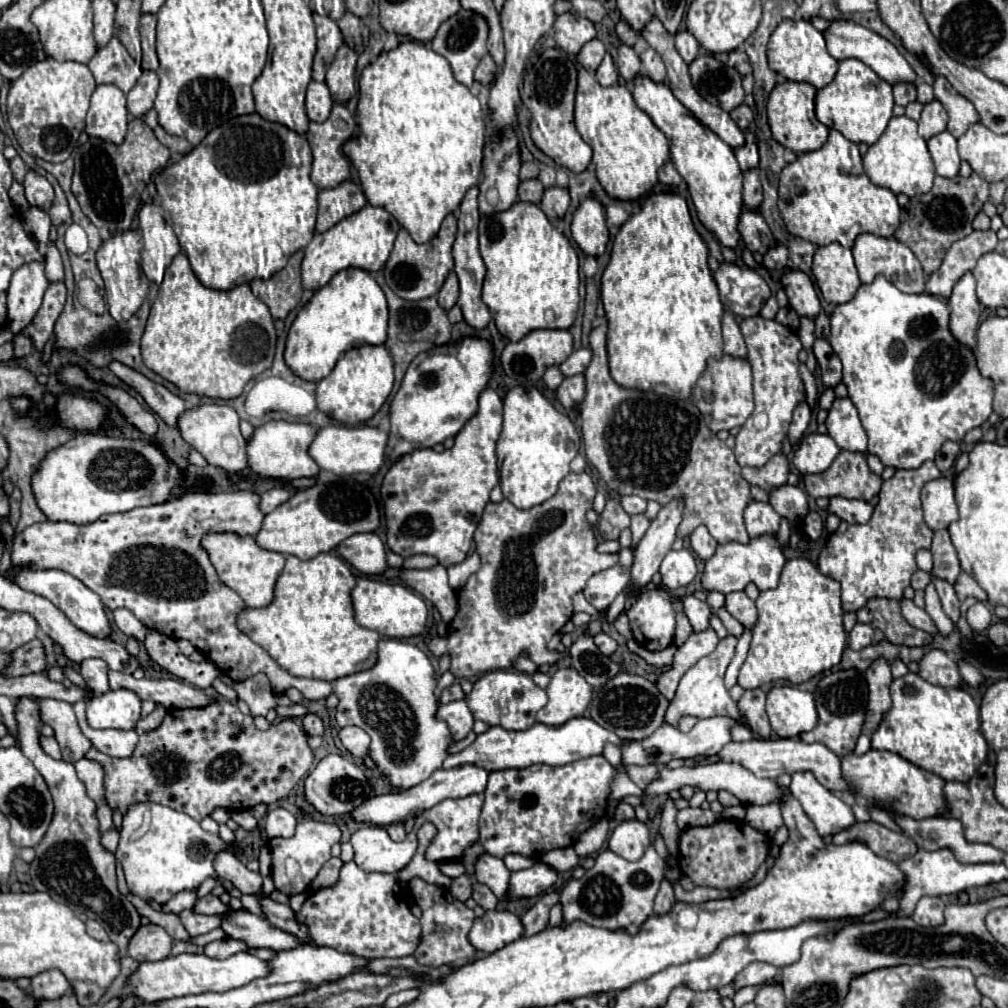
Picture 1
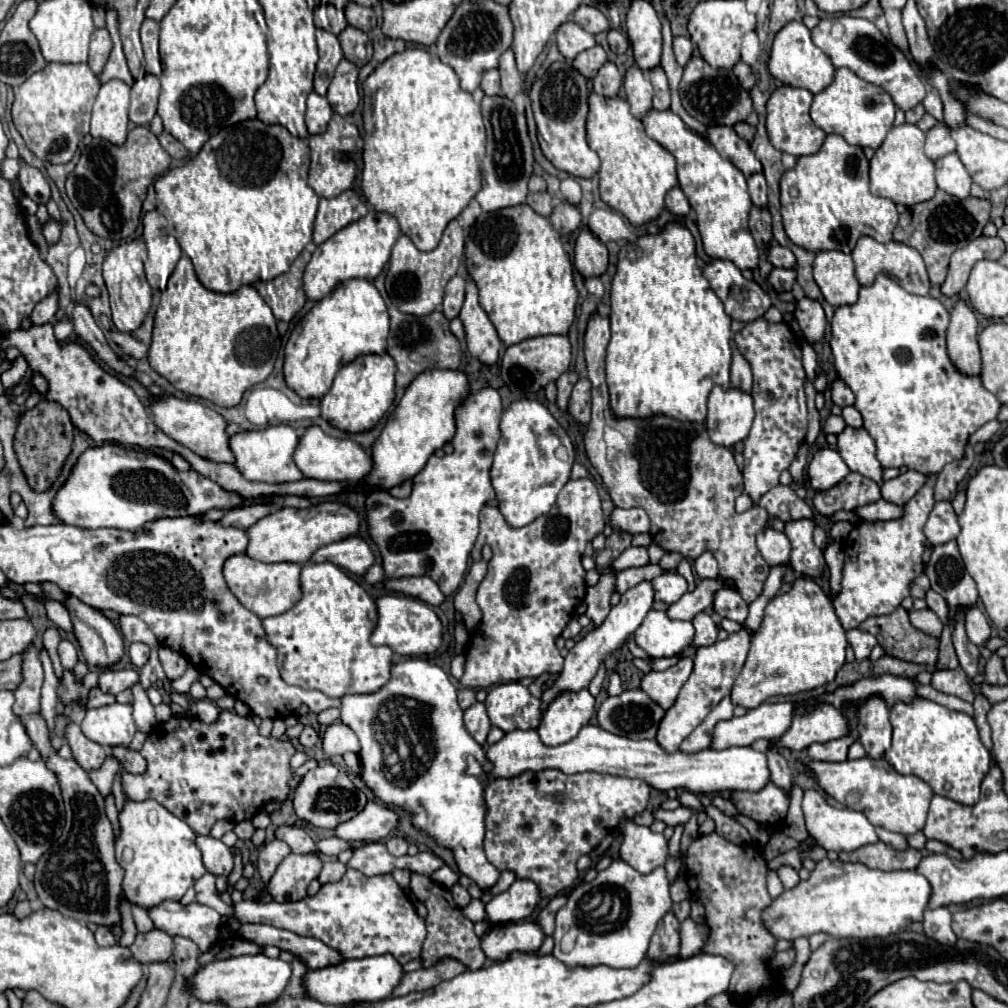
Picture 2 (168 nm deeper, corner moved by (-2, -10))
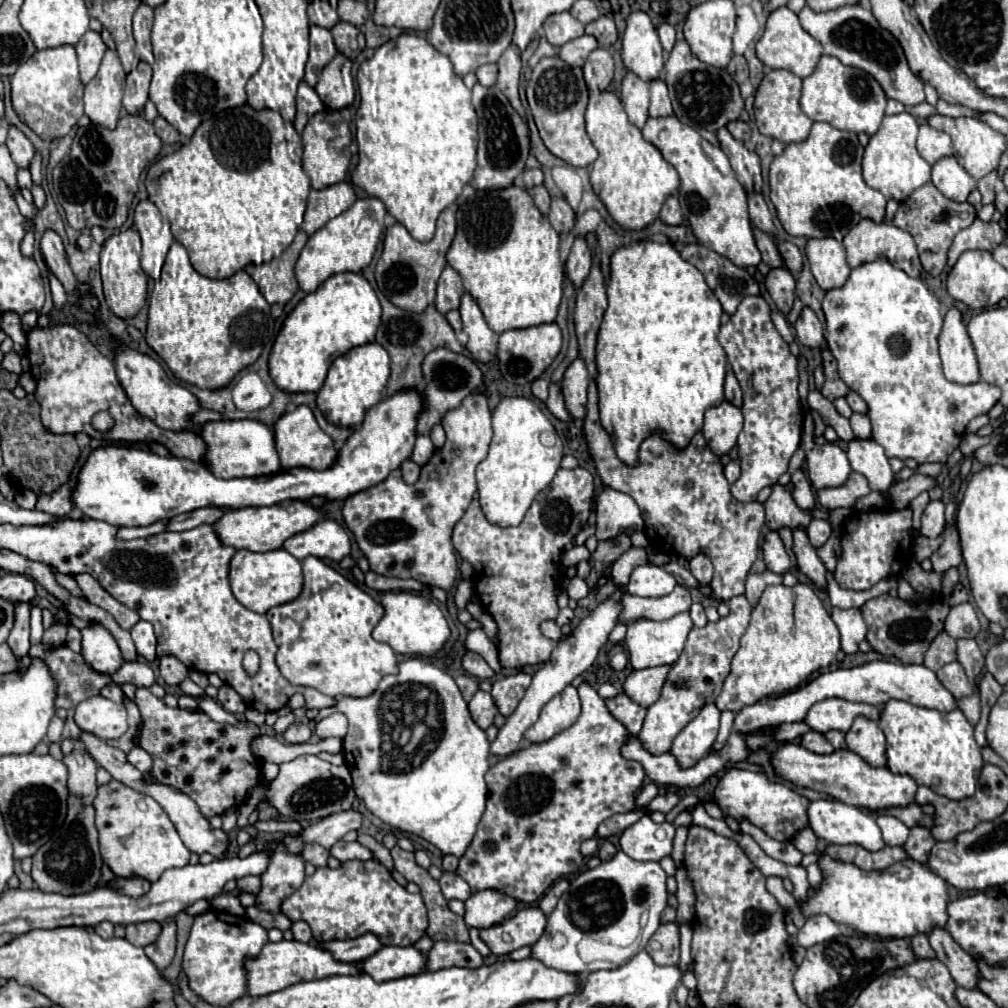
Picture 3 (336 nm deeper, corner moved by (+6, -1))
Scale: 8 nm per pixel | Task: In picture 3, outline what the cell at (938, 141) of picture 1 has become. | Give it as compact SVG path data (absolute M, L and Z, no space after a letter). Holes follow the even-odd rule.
M954 156L942 158L932 166L932 182L954 202L966 202L968 194L976 188L976 180L956 162Z

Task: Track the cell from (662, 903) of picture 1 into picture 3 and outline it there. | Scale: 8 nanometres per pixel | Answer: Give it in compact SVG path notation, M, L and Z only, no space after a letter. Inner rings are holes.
M662 924L656 936L648 942L646 952L658 966L674 966L680 960L680 934L678 924Z

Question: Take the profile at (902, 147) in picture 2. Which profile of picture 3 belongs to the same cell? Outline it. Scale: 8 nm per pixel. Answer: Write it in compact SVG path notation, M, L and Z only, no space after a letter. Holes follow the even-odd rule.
M900 112L894 116L884 116L880 130L870 138L864 150L862 158L864 182L896 202L902 202L916 188L930 182L930 164L916 150L916 136L918 136L918 120L912 114Z

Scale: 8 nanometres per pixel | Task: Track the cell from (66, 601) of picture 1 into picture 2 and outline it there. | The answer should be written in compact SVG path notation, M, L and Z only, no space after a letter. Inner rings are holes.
M68 595L64 607L70 613L74 635L90 665L110 667L124 655L124 641L118 627L96 607Z

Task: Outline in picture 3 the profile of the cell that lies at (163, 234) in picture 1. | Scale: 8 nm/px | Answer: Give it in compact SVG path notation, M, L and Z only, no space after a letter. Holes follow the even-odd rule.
M142 200L134 210L134 224L142 238L142 270L150 278L160 278L160 270L172 245L170 224L160 216L150 200Z

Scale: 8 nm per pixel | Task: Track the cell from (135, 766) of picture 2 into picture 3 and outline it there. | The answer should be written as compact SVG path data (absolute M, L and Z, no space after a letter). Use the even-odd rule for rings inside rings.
M136 746L128 752L128 762L134 764L136 768L140 768L140 770L150 770L152 768L152 756L146 750L142 750L140 746Z

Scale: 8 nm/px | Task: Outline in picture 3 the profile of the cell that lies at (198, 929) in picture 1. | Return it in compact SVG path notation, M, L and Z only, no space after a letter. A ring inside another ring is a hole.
M352 860L344 862L340 868L318 868L312 876L306 876L304 884L284 900L282 912L292 920L306 920L312 928L314 940L316 942L330 942L330 940L346 940L346 938L356 938L362 936L364 932L376 932L380 940L384 940L386 946L410 946L418 938L424 936L426 926L428 926L428 916L426 916L426 906L420 894L410 894L404 886L400 886L386 866L382 866L378 860Z

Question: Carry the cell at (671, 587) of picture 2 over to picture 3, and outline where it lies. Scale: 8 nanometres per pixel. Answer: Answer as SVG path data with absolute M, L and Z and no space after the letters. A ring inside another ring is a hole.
M636 566L628 584L626 592L634 596L650 596L650 598L660 598L672 592L676 586L676 580L662 568L662 566Z

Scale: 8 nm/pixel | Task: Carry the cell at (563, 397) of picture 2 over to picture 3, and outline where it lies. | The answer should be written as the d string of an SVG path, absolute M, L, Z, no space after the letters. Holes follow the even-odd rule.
M550 384L550 396L548 396L548 400L546 400L546 406L548 406L548 410L550 410L558 420L570 422L570 414L568 414L568 410L566 410L566 406L564 406L562 390L560 390L558 384Z

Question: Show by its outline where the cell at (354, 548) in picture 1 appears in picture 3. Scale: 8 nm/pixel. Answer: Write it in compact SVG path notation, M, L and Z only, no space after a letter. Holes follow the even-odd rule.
M322 518L312 528L288 538L282 548L298 560L316 556L338 562L350 554L350 538L338 522Z

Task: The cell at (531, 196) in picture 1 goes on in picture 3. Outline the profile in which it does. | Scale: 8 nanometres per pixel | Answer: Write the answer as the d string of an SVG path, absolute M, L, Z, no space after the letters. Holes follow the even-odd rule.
M534 186L528 192L530 192L534 204L538 206L538 210L544 212L544 214L548 214L548 210L550 210L550 194L548 194L548 190L544 186Z

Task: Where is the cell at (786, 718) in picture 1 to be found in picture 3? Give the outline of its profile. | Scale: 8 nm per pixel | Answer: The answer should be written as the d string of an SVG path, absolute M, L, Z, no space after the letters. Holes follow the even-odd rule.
M826 698L822 702L816 702L806 720L812 730L816 732L828 732L828 730L840 730L848 732L854 718L864 716L870 720L878 720L882 712L882 706L864 704L864 702L848 702L842 698Z

